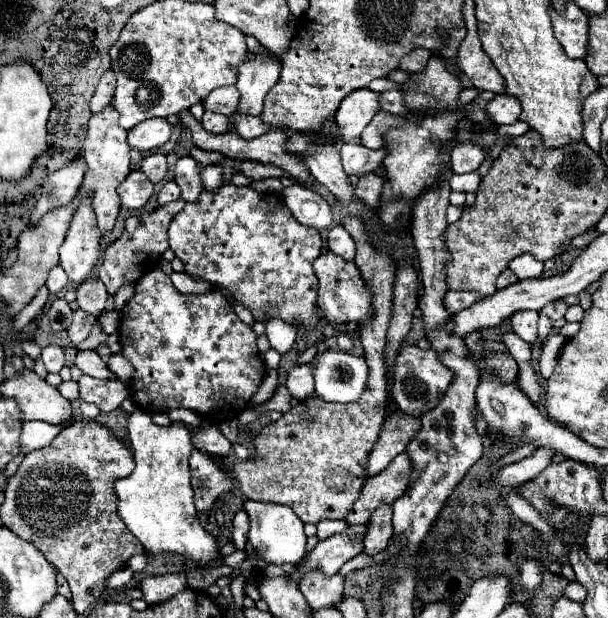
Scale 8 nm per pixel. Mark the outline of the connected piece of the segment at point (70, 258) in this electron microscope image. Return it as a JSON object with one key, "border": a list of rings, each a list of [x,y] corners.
{"border":[[[83,197],[59,251],[61,267],[71,283],[83,283],[97,265],[101,251],[99,239],[101,231],[97,229],[97,219],[91,209],[91,197]]]}

